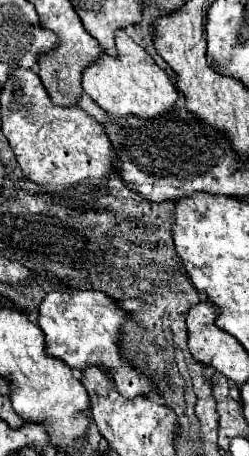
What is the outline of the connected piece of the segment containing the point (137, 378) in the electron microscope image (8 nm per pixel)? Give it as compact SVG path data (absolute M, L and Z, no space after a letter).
M50 292L38 306L38 326L44 332L46 338L46 354L62 360L70 368L86 368L86 366L98 366L114 380L118 386L118 392L126 398L144 396L148 392L154 392L154 386L148 378L138 374L130 364L122 360L118 354L118 336L120 326L126 324L128 318L124 310L116 306L116 302L106 296L104 292Z

